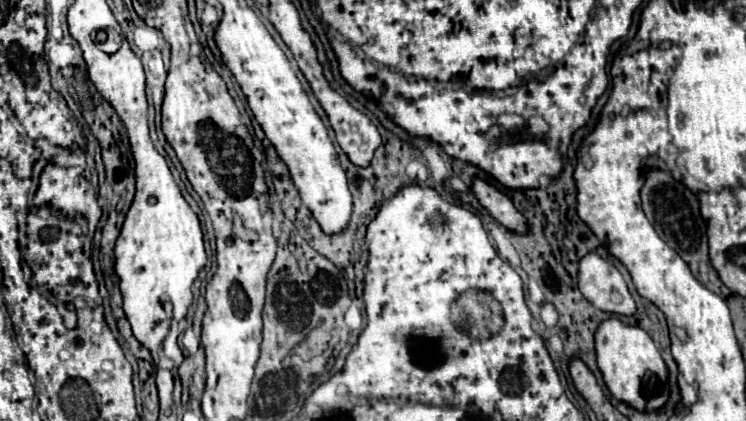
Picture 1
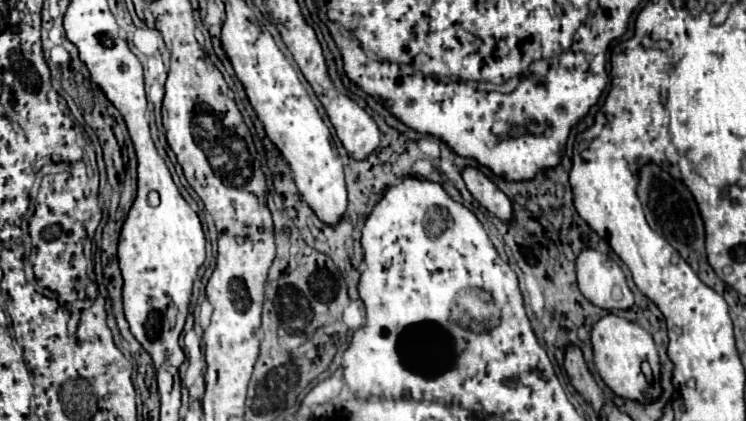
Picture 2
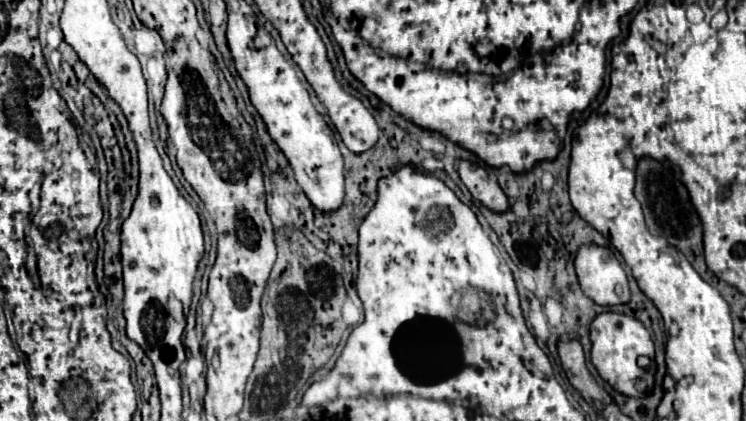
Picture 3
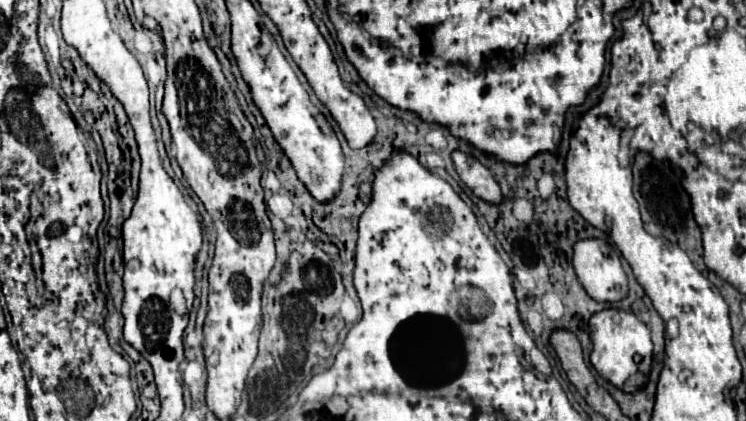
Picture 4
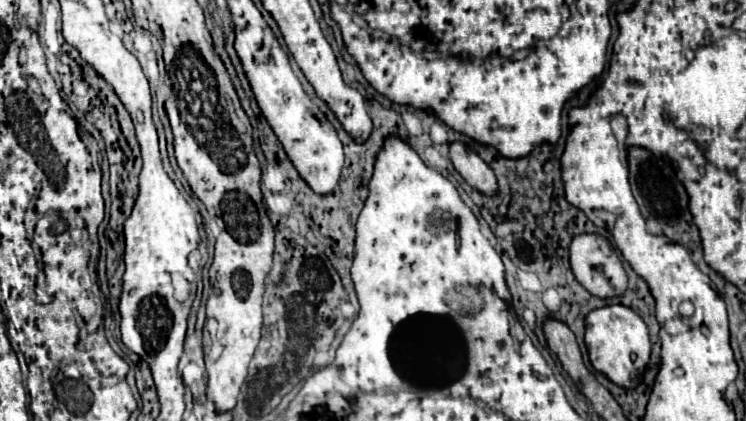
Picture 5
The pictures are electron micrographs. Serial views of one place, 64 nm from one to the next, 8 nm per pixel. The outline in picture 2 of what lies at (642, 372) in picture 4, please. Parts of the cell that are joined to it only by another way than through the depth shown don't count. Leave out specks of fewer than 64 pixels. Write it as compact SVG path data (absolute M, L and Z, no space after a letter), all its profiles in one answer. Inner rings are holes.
M608 314L602 320L598 320L592 328L592 346L594 346L594 364L606 382L606 386L616 394L626 400L650 404L656 402L662 396L662 386L660 386L660 358L656 352L656 344L652 336L638 324L628 322L620 316ZM642 362L648 362L652 366L654 378L646 380L642 374Z

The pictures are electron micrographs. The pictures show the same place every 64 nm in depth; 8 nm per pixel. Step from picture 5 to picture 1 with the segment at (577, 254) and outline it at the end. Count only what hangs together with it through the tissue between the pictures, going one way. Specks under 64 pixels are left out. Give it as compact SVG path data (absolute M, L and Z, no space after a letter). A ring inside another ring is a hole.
M586 254L580 260L578 288L584 298L602 312L622 316L636 314L636 304L622 274L612 266L612 262L600 258L598 254Z

